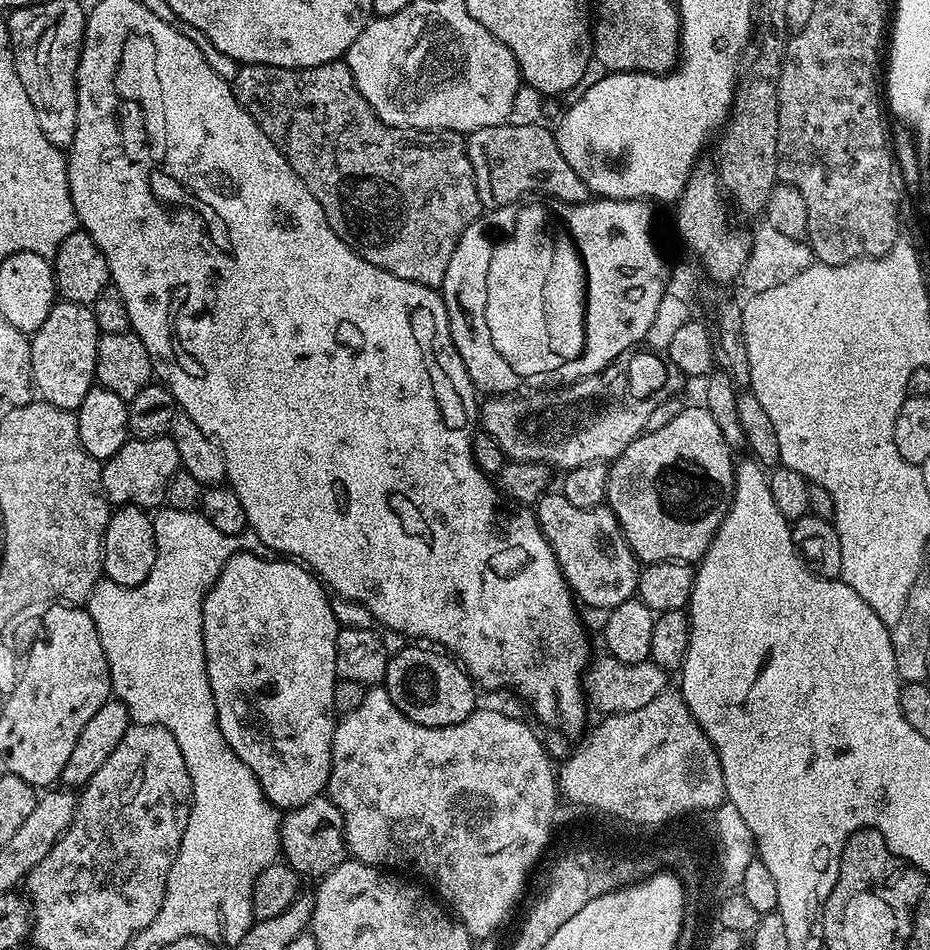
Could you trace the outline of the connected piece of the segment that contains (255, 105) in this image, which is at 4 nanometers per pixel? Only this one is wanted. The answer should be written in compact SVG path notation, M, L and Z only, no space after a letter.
M343 59L331 60L322 66L310 66L309 68L283 68L282 66L270 66L269 64L240 64L236 70L236 77L230 82L232 92L238 98L238 102L262 126L262 134L274 142L274 146L280 148L280 153L290 162L294 174L302 178L306 190L318 198L334 234L342 238L354 249L366 262L394 274L398 278L406 278L410 282L418 282L427 288L439 289L446 278L446 266L450 266L450 254L458 246L466 226L470 226L482 215L482 205L478 198L474 170L470 166L468 146L465 137L458 132L419 132L413 128L392 128L384 124L376 117L370 102L362 98L358 86L354 82L354 74L350 74L347 63Z

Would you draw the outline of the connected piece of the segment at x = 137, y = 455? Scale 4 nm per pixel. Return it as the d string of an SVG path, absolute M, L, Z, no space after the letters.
M171 435L145 440L129 438L122 446L122 450L118 450L118 454L103 461L100 481L109 505L133 504L145 510L156 510L165 503L170 478L174 478L174 474L179 471L181 466L178 446L174 446Z

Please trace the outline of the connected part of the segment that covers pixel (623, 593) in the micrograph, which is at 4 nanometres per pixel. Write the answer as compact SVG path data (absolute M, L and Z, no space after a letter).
M552 490L536 501L534 511L573 597L581 605L611 610L637 595L642 565L630 550L630 542L626 542L626 534L611 508L574 506L559 491Z

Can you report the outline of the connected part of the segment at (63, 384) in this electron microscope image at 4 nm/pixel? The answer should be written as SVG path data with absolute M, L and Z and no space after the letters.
M61 299L52 305L46 322L31 333L32 383L39 399L45 404L75 410L82 398L93 388L96 378L96 355L101 330L95 321L93 309L86 304Z

